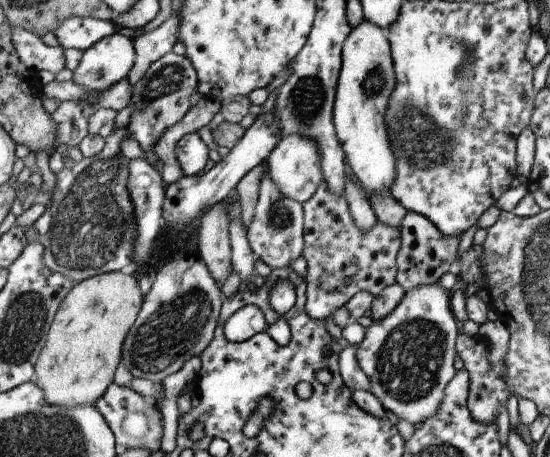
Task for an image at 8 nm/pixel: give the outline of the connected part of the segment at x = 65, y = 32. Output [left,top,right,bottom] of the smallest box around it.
[52,17,118,52]

